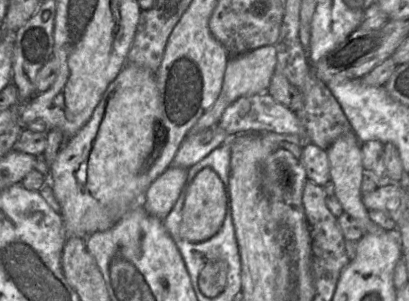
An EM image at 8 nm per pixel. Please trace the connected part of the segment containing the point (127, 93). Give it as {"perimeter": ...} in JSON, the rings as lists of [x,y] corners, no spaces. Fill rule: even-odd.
{"perimeter":[[[126,64],[118,76],[107,87],[90,120],[80,129],[76,135],[66,140],[65,144],[60,149],[56,159],[49,167],[51,187],[56,199],[61,206],[60,215],[64,223],[67,238],[77,237],[86,239],[88,236],[96,232],[109,230],[115,226],[124,215],[126,215],[137,205],[141,204],[148,187],[147,167],[144,167],[144,164],[153,154],[153,152],[160,150],[162,140],[163,127],[161,124],[160,96],[156,74],[153,74],[147,69],[138,67],[136,65]]]}

